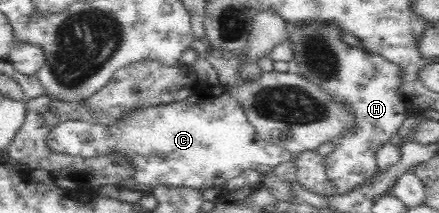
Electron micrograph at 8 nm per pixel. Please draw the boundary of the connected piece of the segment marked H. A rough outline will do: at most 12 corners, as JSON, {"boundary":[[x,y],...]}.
{"boundary":[[334,22],[290,23],[296,73],[351,122],[324,156],[335,196],[379,174],[408,116],[404,68]]}

